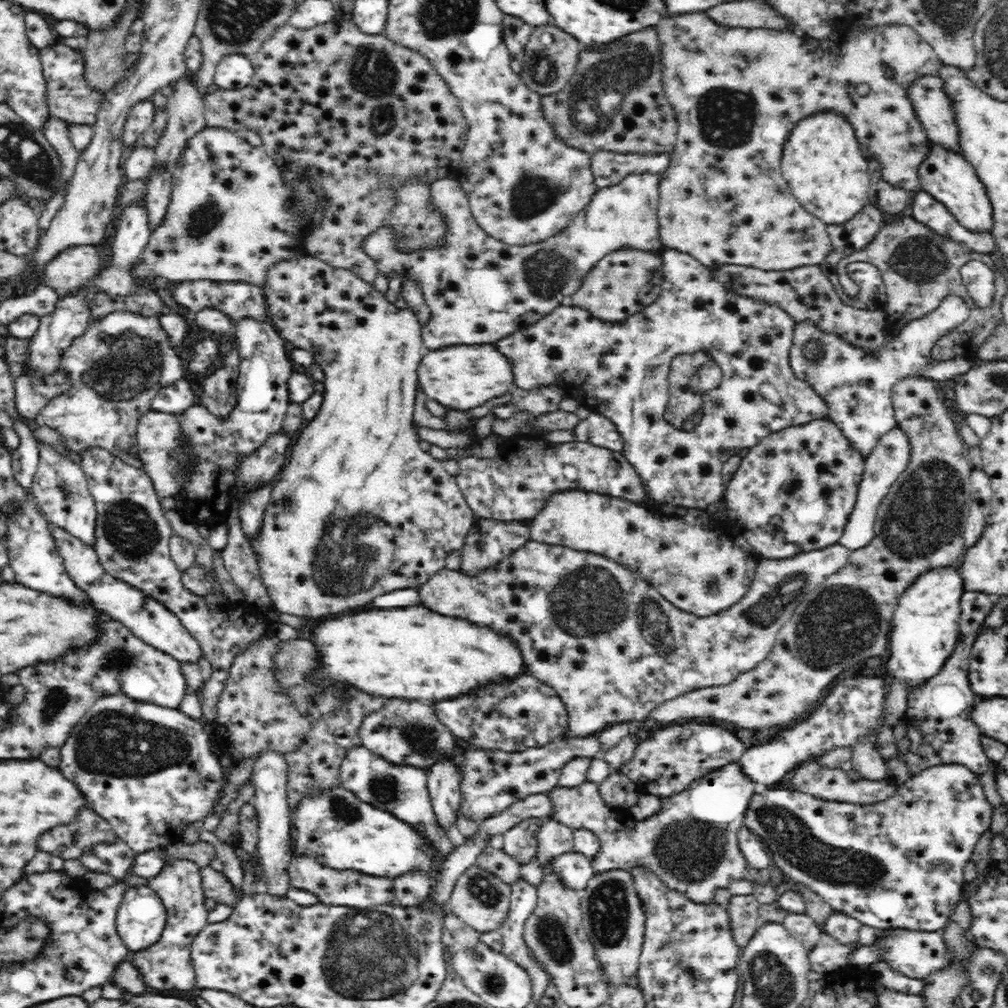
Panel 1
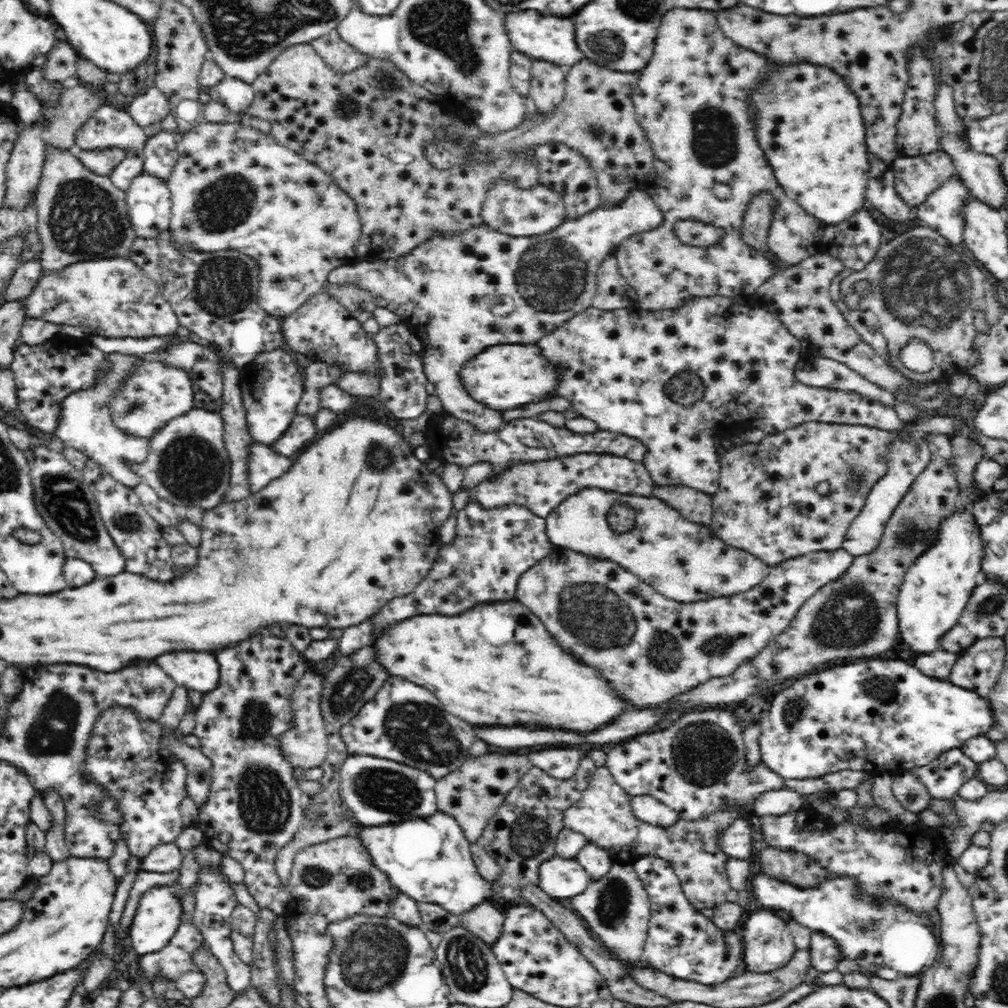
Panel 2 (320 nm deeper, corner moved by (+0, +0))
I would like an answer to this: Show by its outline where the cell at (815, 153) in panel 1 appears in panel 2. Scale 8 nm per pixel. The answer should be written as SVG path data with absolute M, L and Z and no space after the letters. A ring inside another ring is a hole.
M808 62L784 65L780 73L773 73L764 85L753 91L748 103L759 114L757 132L760 147L764 149L768 163L774 169L776 180L792 201L827 225L840 224L862 208L871 167L868 158L864 156L867 149L864 144L866 127L858 99L850 89L846 90L842 77L828 68L810 65Z

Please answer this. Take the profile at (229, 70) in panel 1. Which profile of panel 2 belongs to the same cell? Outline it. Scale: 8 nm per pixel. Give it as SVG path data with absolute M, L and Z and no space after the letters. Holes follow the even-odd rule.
M224 77L216 86L207 89L211 99L224 104L228 109L242 114L254 102L253 86L240 78Z

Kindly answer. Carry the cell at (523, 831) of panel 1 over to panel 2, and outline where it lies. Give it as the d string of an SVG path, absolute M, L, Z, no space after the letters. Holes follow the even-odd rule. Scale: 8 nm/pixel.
M581 753L578 768L570 778L558 781L544 770L533 766L520 778L518 784L507 792L497 815L489 821L484 832L476 840L496 862L502 865L500 878L491 885L492 891L497 896L506 901L518 900L522 885L537 885L538 865L555 854L555 840L563 829L563 812L580 800L578 794L582 794L588 788L597 768L596 762L588 756L588 753ZM559 783L562 783L560 792L566 794L568 798L557 797Z

